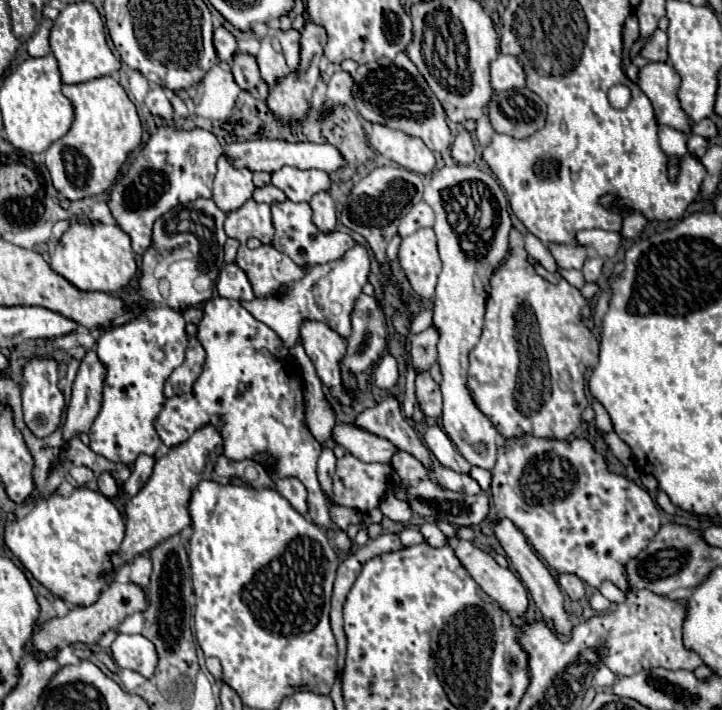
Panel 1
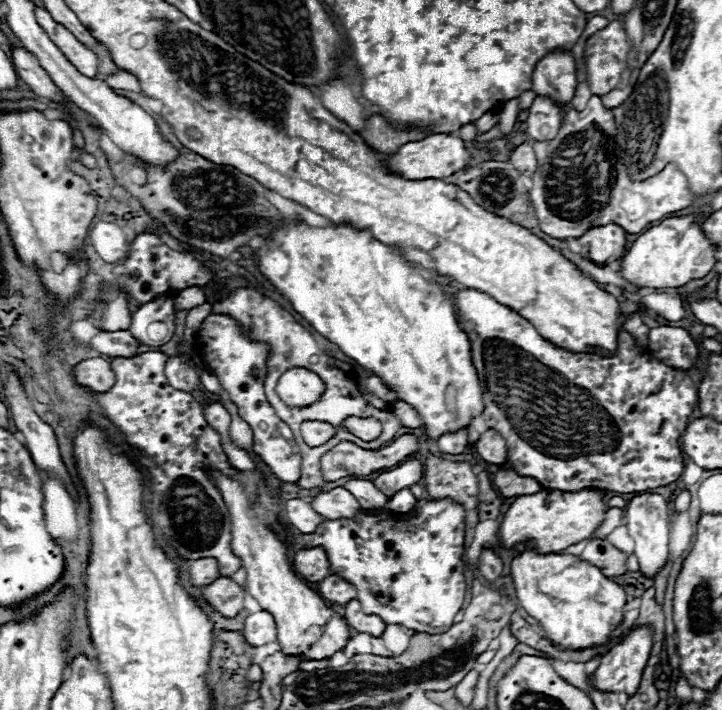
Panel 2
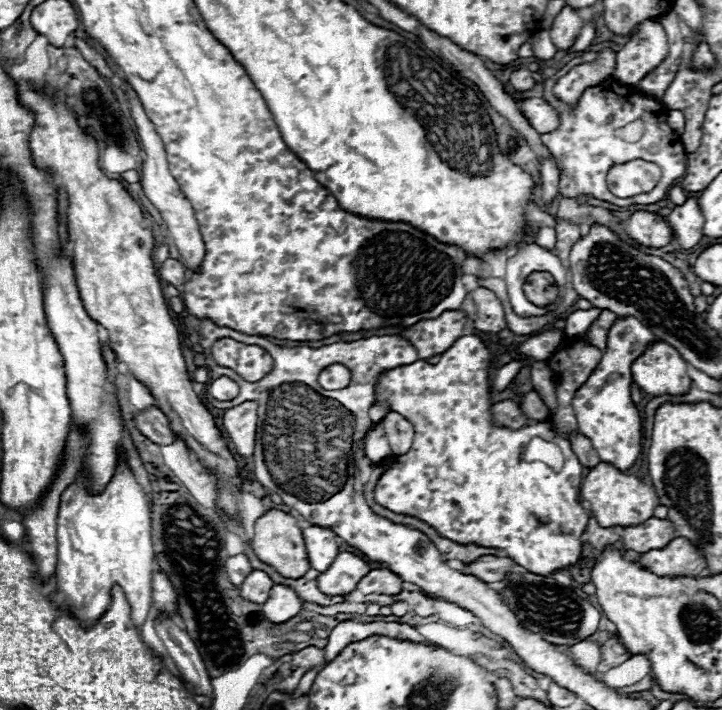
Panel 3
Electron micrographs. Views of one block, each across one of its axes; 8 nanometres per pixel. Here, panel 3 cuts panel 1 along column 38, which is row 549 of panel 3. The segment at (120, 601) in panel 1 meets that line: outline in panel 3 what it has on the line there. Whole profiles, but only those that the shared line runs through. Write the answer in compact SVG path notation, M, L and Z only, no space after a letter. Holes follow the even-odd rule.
M648 518L648 522L624 528L620 538L622 538L622 544L626 550L644 554L652 548L662 548L670 540L674 540L674 528L672 528L670 520Z

